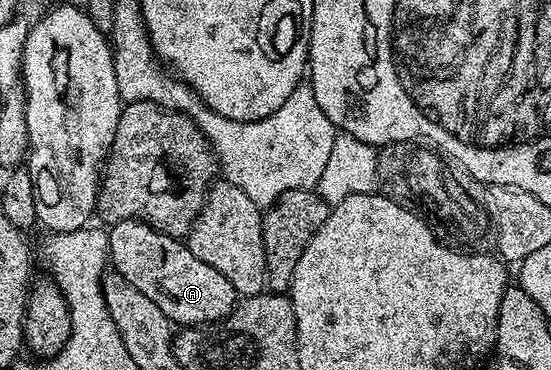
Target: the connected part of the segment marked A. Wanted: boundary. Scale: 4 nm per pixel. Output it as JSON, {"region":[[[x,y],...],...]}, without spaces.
{"region":[[[125,218],[122,222],[114,222],[108,227],[109,236],[109,262],[112,269],[120,274],[127,284],[139,288],[143,296],[148,296],[154,304],[159,304],[159,312],[169,317],[170,322],[181,328],[196,328],[206,324],[217,324],[225,319],[233,307],[238,305],[239,295],[231,283],[211,268],[211,264],[203,264],[195,252],[182,239],[172,238],[147,224],[137,222],[133,218]]]}

